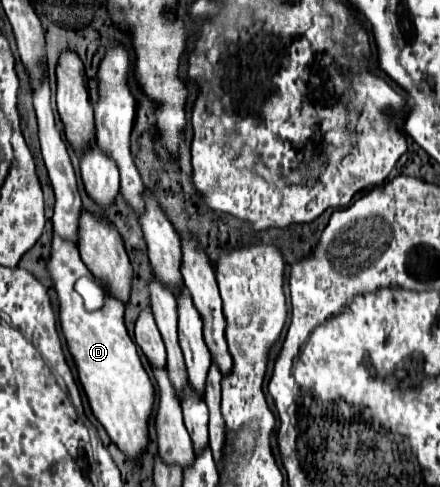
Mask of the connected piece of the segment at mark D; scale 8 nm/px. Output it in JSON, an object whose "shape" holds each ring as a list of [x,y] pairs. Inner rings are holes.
{"shape":[[[54,234],[52,240],[52,252],[48,260],[48,270],[54,280],[54,290],[60,300],[60,322],[62,332],[68,342],[68,350],[72,352],[76,366],[78,366],[78,378],[80,384],[88,396],[92,414],[96,420],[106,428],[110,440],[134,462],[140,462],[142,454],[148,448],[148,420],[154,410],[156,390],[146,374],[140,356],[138,346],[132,342],[132,338],[126,332],[124,326],[124,306],[120,300],[106,294],[106,300],[102,308],[90,312],[84,308],[78,292],[74,290],[74,284],[78,278],[94,278],[90,270],[84,266],[78,248],[72,242],[66,242]]]}

